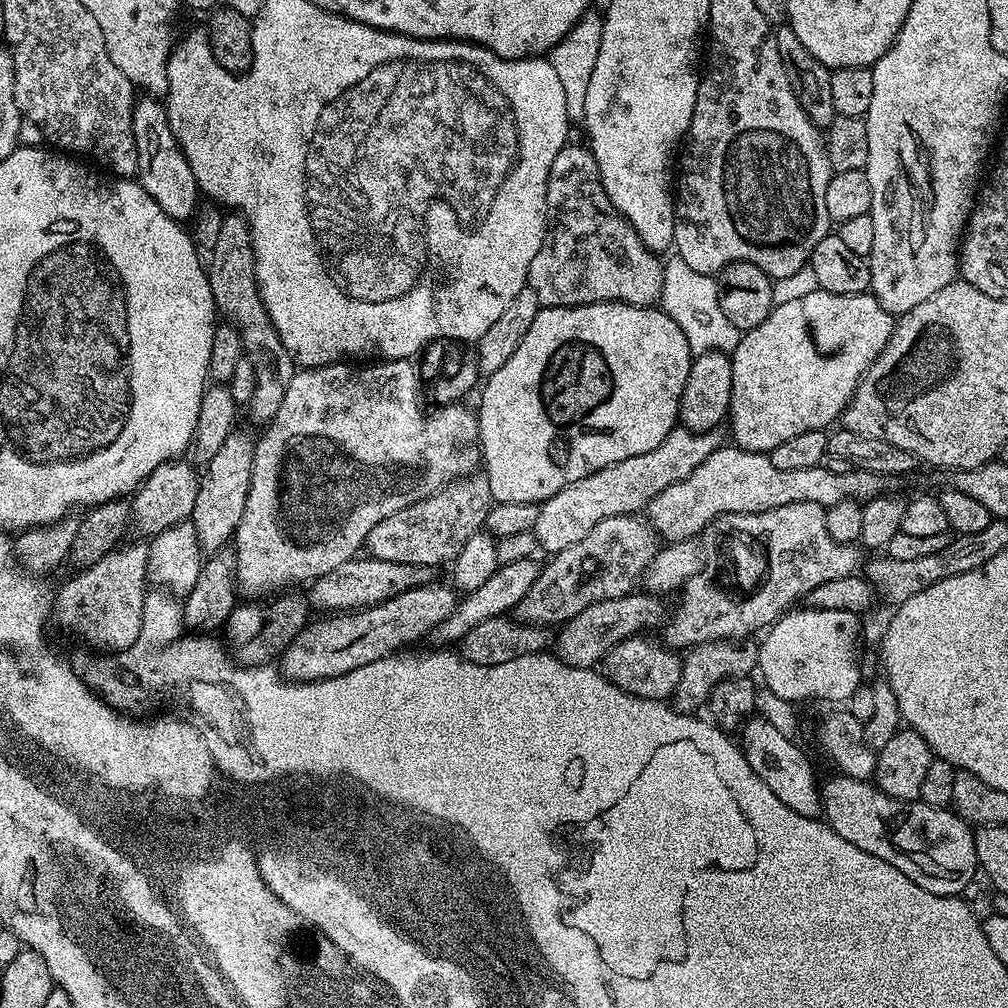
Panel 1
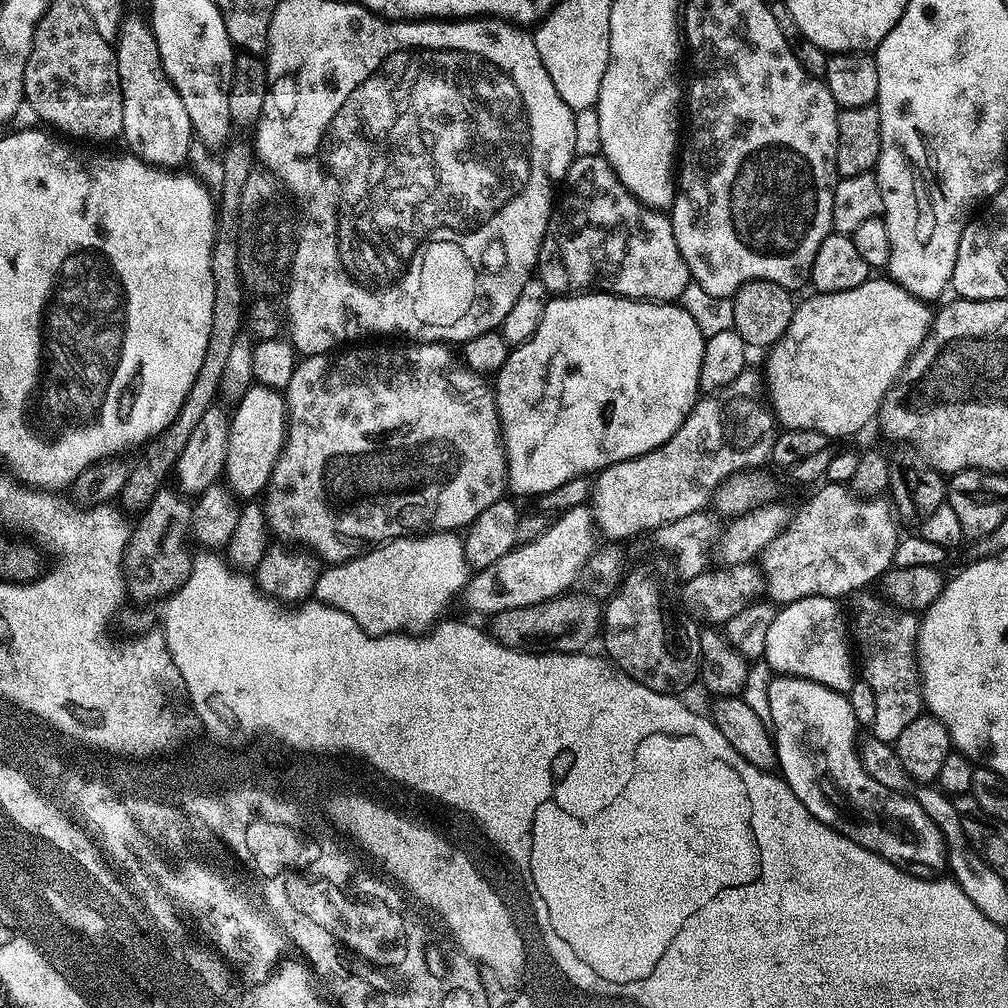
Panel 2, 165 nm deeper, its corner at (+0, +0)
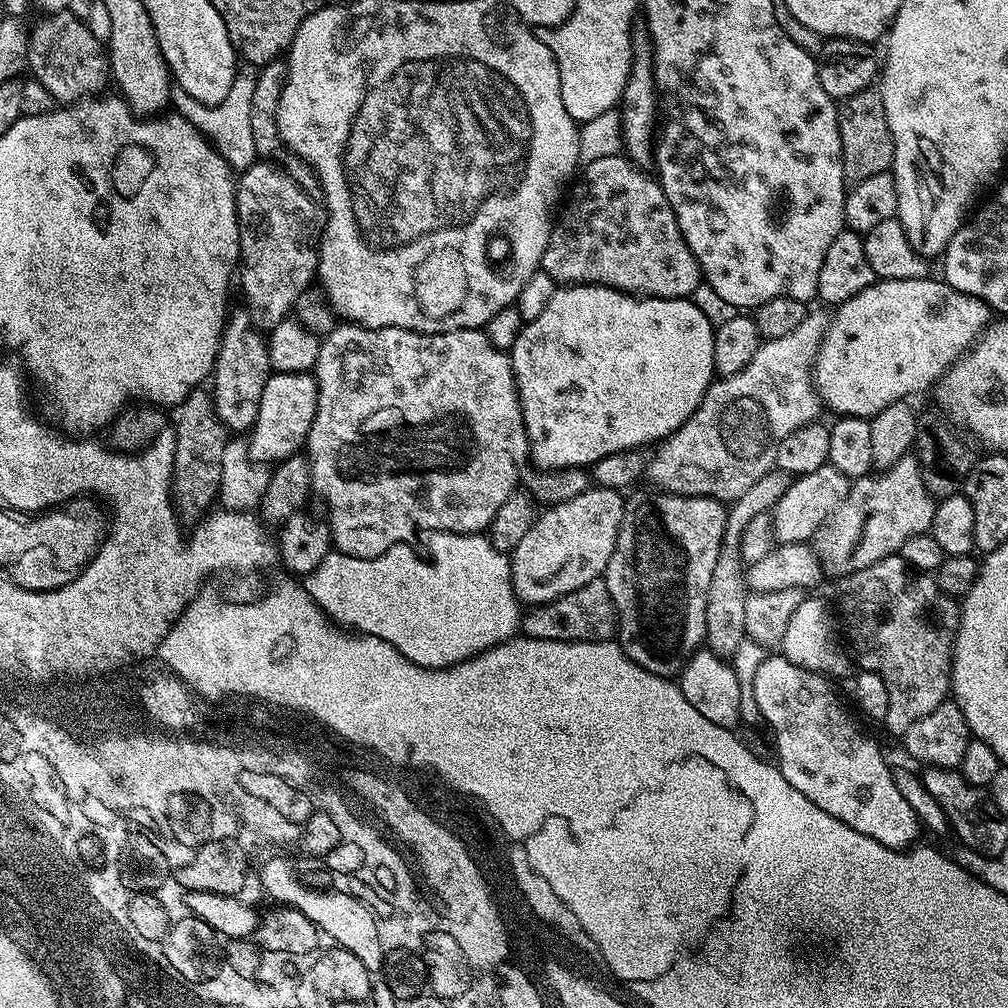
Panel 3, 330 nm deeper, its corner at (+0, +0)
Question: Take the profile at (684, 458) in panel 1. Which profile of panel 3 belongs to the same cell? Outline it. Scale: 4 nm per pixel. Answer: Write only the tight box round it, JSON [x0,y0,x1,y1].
[646,311,830,502]

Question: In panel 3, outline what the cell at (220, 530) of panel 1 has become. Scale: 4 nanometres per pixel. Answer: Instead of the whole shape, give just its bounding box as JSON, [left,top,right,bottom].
[246,372,318,466]

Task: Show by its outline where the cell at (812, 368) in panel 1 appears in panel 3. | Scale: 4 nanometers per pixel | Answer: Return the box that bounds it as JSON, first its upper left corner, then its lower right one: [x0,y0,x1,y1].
[812,278,990,418]

